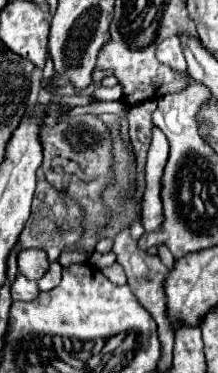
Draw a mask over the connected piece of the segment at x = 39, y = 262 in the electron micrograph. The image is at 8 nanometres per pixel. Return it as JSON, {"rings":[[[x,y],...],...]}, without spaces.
{"rings":[[[26,249],[18,253],[18,271],[30,279],[38,281],[48,269],[48,257],[42,249]]]}

